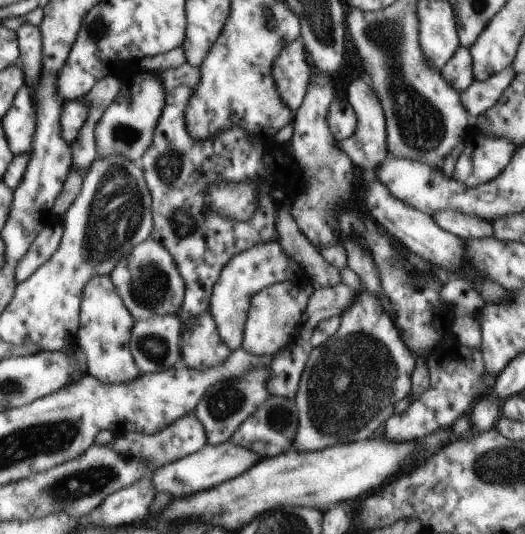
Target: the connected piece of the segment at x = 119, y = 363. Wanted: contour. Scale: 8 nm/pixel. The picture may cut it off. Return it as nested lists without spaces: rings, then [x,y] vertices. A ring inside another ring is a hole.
[[[97,275],[84,288],[80,304],[80,330],[76,342],[88,361],[88,372],[102,383],[127,383],[139,378],[135,357],[131,351],[131,338],[135,318],[120,296],[111,275]]]

